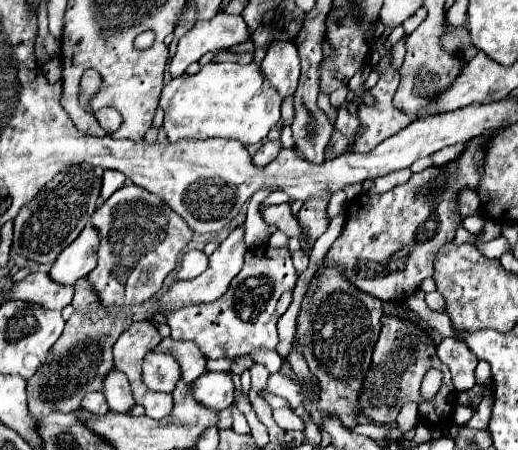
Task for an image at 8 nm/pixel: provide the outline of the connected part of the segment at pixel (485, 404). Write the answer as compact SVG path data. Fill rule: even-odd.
M486 385L484 393L482 393L482 401L478 403L478 407L474 409L474 415L464 427L486 429L488 421L490 421L490 413L492 413L492 389L490 389L490 385Z

